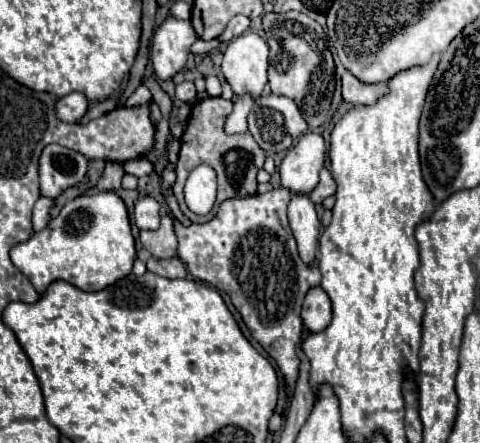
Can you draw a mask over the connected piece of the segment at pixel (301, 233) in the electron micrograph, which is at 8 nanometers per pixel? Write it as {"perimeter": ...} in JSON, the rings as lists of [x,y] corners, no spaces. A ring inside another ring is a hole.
{"perimeter":[[[304,194],[292,196],[290,206],[288,206],[288,218],[290,218],[290,228],[294,232],[302,262],[306,266],[312,266],[316,260],[320,220],[316,216],[316,210],[314,210],[314,204],[310,202],[310,198]]]}

